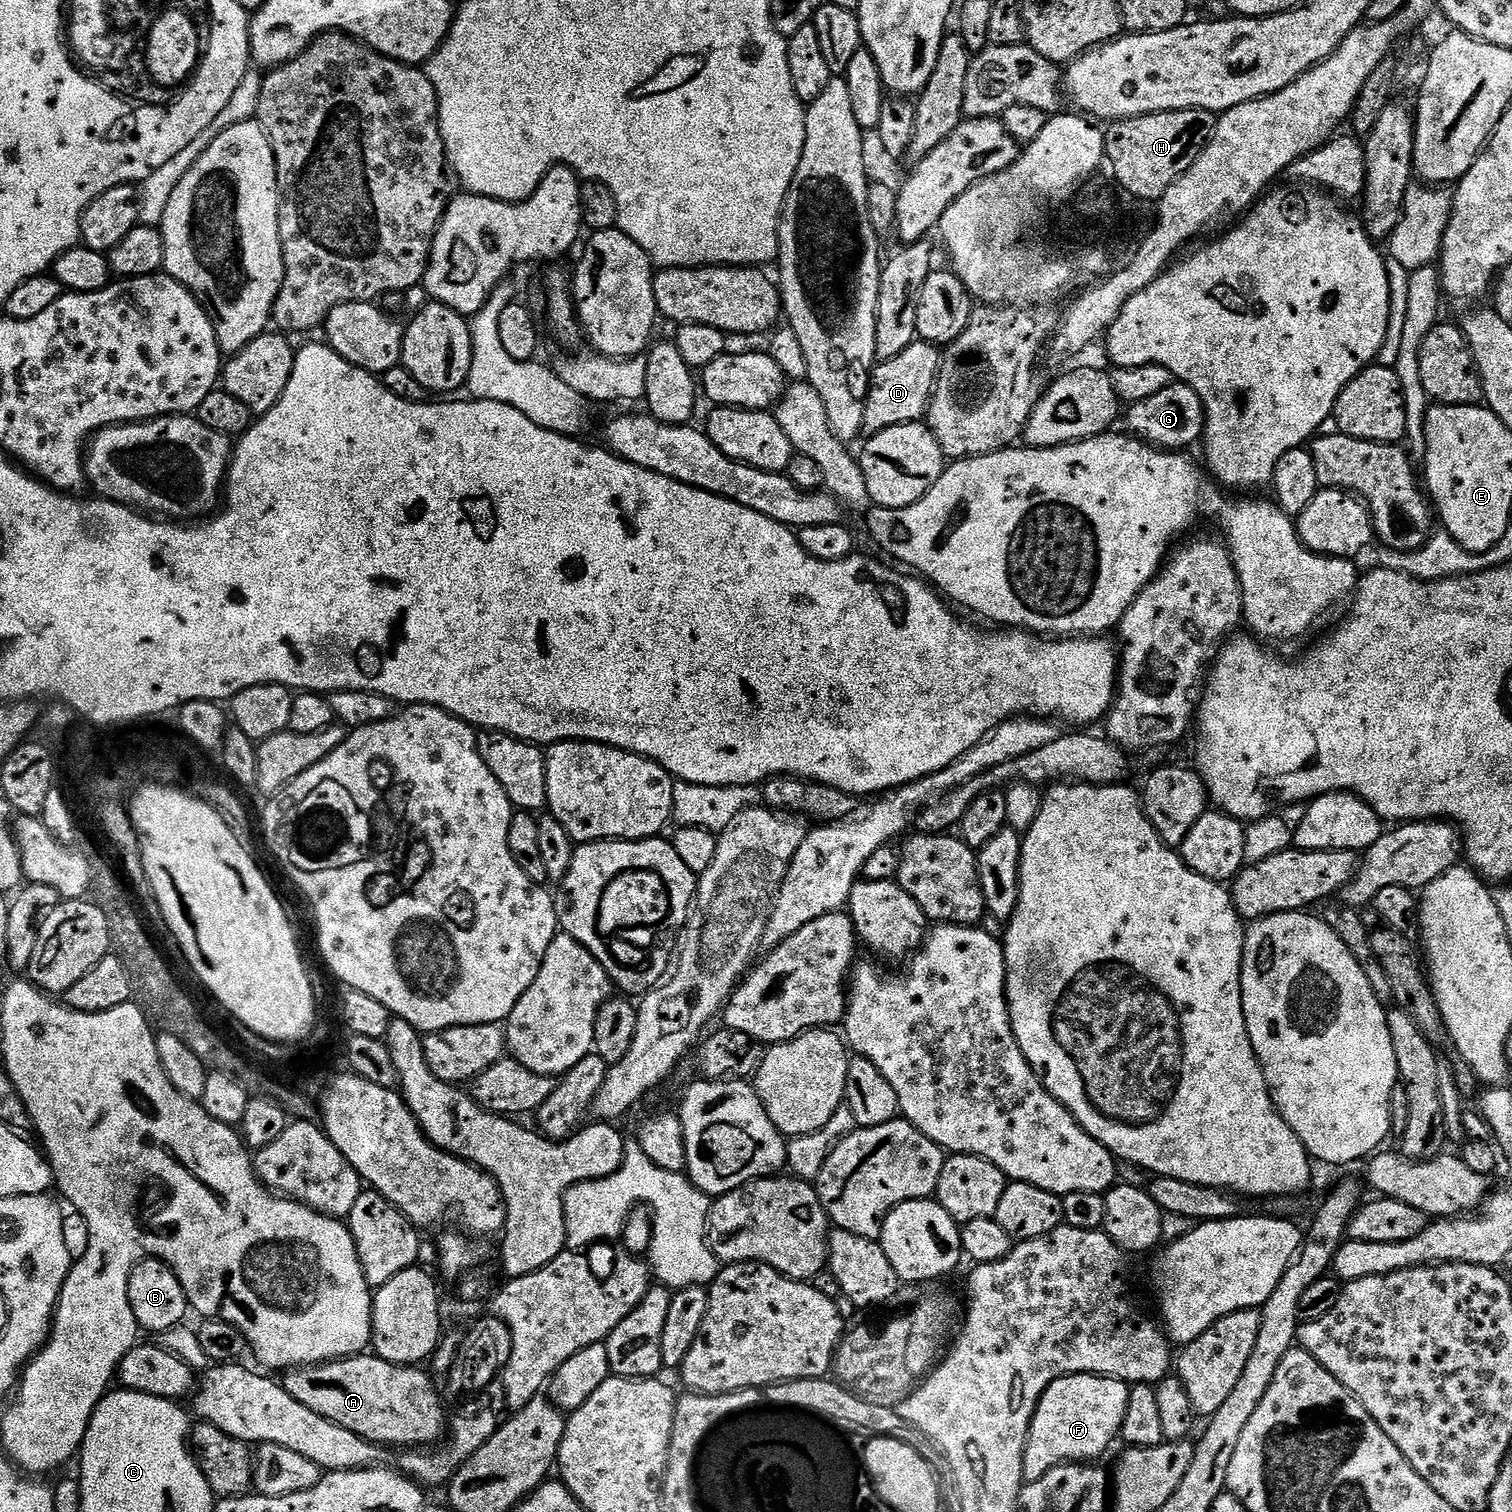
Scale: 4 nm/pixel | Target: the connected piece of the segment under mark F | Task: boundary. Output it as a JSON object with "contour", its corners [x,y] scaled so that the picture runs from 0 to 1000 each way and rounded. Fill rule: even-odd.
{"contour":[[[720,907],[712,910],[703,910],[697,913],[689,922],[680,946],[680,953],[677,957],[678,979],[689,978],[700,968],[724,966],[724,963],[729,962],[735,954],[739,954],[742,938],[745,938],[747,920],[747,916],[742,913],[738,913],[735,910],[722,910]]]}

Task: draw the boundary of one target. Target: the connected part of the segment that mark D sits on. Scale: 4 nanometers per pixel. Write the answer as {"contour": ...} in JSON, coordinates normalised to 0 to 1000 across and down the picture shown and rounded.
{"contour":[[[606,224],[597,234],[583,238],[577,243],[577,250],[574,252],[574,265],[571,267],[571,286],[579,287],[595,280],[608,278],[614,272],[619,249],[622,246],[623,233],[620,228]]]}

